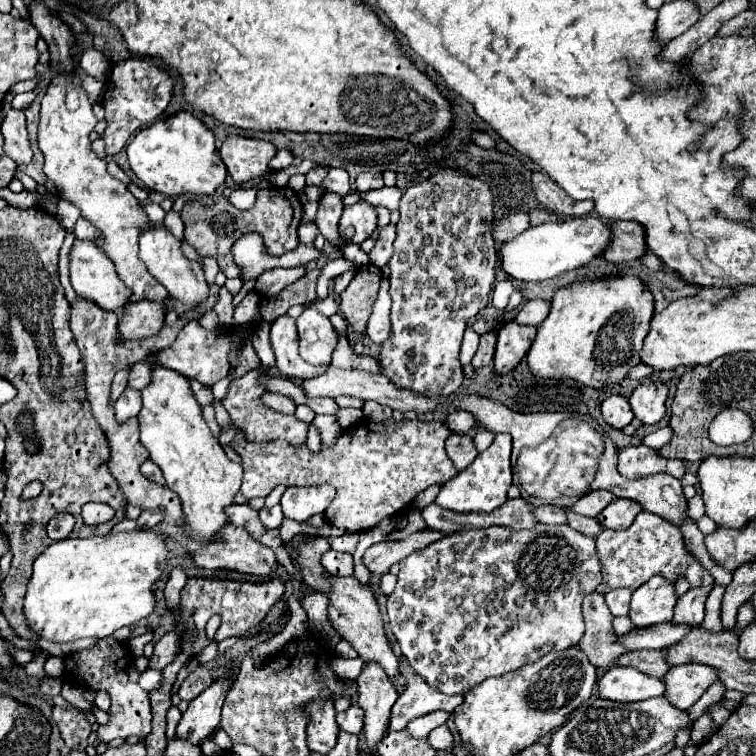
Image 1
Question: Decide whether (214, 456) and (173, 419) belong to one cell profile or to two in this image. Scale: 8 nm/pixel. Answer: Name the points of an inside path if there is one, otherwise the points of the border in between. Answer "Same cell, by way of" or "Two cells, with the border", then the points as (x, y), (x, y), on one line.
Same cell, by way of (190, 442)

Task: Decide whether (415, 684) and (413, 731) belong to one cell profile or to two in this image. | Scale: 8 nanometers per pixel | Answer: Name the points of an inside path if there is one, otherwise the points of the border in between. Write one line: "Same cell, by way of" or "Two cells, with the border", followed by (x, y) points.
Two cells, with the border (405, 730), (408, 721), (420, 717), (420, 715), (439, 710), (447, 711), (451, 714)

